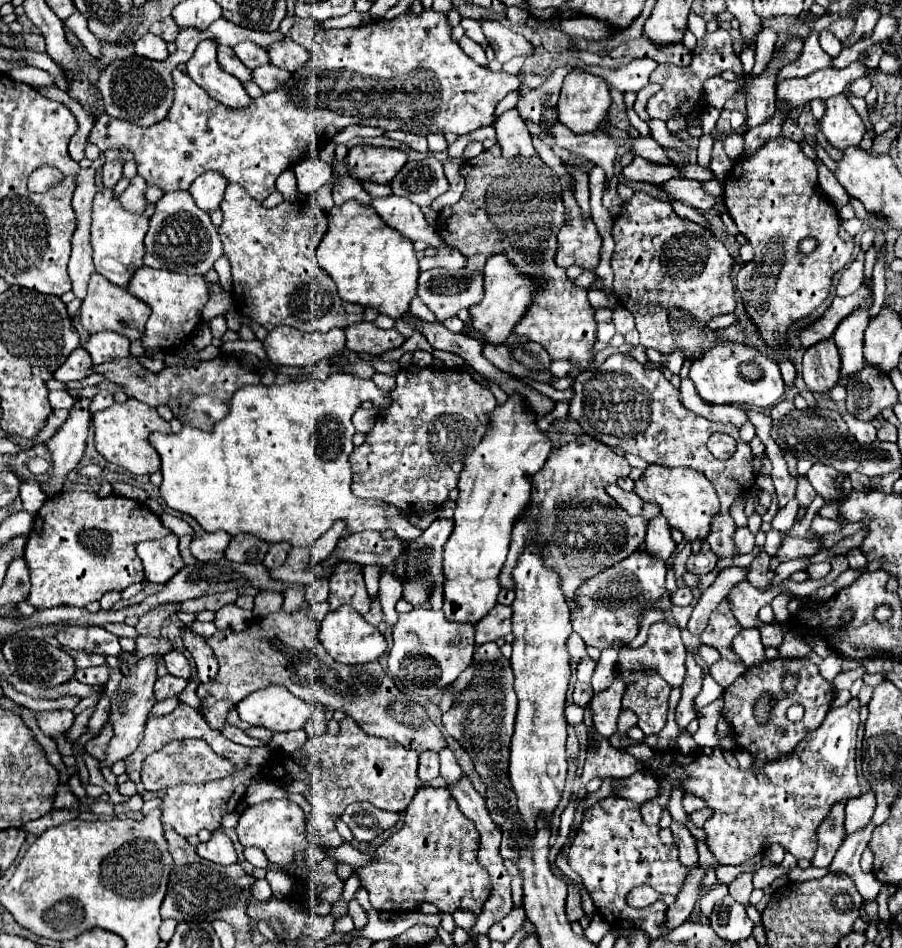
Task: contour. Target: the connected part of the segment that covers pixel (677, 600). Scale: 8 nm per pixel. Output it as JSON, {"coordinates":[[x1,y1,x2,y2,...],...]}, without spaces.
{"coordinates":[[680,587,676,593,672,593,670,595,670,601,674,603,674,605,690,605,692,603,692,591,688,589,688,587]]}

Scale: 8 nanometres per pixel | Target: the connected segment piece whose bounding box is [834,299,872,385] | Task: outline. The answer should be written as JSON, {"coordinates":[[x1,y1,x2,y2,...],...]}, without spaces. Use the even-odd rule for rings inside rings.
{"coordinates":[[868,299,856,311,852,311,846,319,842,319,838,329,834,331,834,341,842,357,842,375,838,381,840,385,846,385,846,379,864,367,862,335,870,323,870,307,872,307,872,301]]}

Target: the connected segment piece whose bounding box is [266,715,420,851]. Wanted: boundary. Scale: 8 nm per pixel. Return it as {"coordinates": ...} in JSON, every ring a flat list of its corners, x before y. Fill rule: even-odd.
{"coordinates":[[348,715,340,721,338,735,322,735,312,741,308,739,308,743,296,753,280,755,280,751,274,751,266,767,276,777,276,781,282,777,284,783,292,783,294,779,308,783,306,799,312,803,312,813,308,815,306,839,324,851,336,849,344,843,344,839,334,829,334,819,342,815,346,805,356,801,370,801,384,811,402,813,410,805,420,783,416,775,418,753,414,749,408,749,394,739,390,741,364,733,360,725]]}

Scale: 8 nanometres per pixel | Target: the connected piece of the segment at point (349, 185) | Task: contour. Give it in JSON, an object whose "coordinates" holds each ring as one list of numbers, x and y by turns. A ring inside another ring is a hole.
{"coordinates":[[338,175,332,181,332,197,334,197,336,205,342,205,342,203,346,203,350,199,356,199,358,203,364,203,364,205,370,203,370,195,364,191,362,183,354,181,348,175]]}

